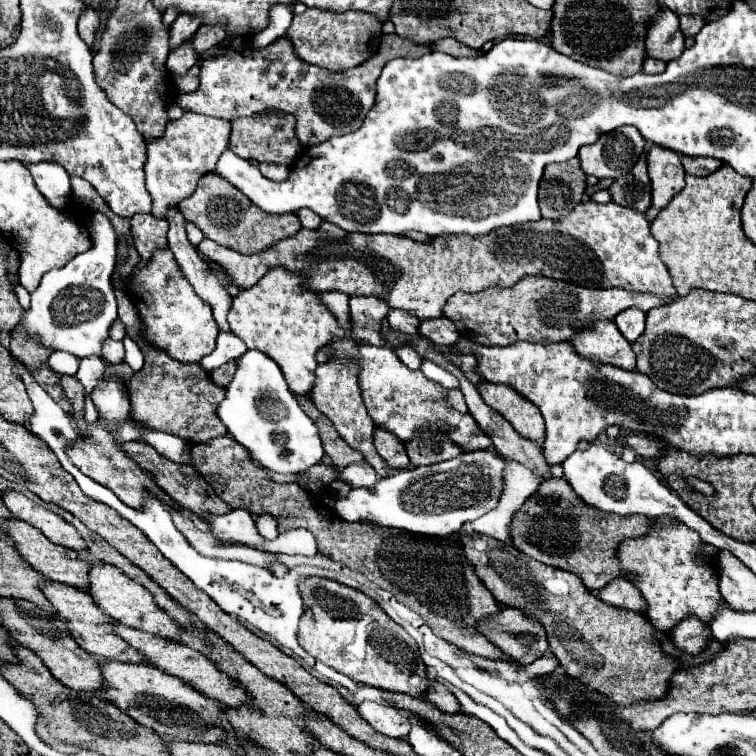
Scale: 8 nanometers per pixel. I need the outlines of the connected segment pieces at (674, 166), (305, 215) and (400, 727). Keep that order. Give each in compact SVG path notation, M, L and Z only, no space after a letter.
M657 144L649 148L647 162L653 186L653 202L645 216L651 222L669 204L669 200L685 186L685 170L681 166L681 154Z
M299 210L297 212L299 220L301 220L301 226L303 228L317 228L321 224L321 218L315 214L315 212L309 212L309 210Z
M363 702L357 706L359 714L381 734L391 738L403 738L409 734L413 718L383 702Z

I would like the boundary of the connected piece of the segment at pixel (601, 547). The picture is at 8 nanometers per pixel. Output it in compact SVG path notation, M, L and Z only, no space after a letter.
M545 480L539 490L521 506L511 522L511 536L523 554L567 572L577 574L589 592L599 592L615 578L635 580L617 564L617 548L625 538L639 538L655 522L647 516L615 516L585 504L565 480Z

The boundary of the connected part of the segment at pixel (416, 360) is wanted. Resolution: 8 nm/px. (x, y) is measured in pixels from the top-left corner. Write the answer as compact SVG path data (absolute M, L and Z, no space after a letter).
M403 346L403 348L397 348L395 352L397 352L399 360L401 360L407 368L411 368L411 370L419 370L419 366L421 366L421 358L419 358L419 354L415 354L413 348Z

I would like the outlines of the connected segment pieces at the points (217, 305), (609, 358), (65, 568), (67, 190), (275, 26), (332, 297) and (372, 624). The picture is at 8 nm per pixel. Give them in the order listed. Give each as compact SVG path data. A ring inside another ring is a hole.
M171 208L171 210L167 212L165 220L169 222L169 248L171 248L171 252L173 252L175 260L177 260L177 264L179 264L183 276L191 282L191 286L193 286L195 292L197 292L197 296L201 296L201 298L213 308L213 316L215 316L215 320L217 320L217 324L219 324L219 330L229 332L231 328L229 328L229 322L227 322L227 314L229 314L229 310L231 310L231 296L225 292L225 288L219 284L219 280L211 274L209 264L205 264L205 260L199 256L197 248L189 242L187 230L185 230L185 222L187 222L187 220L181 216L179 208Z
M597 320L597 324L577 332L569 344L579 356L589 358L595 364L611 364L623 370L635 370L635 352L621 336L613 320Z
M11 518L11 520L1 520L1 528L17 542L17 550L19 554L37 570L41 572L45 578L53 580L53 582L63 582L67 586L79 588L79 590L87 590L89 588L89 568L93 568L91 562L83 560L77 556L75 550L69 550L65 546L53 544L51 540L47 540L37 528L33 528L31 524Z
M37 162L27 164L37 190L47 198L47 202L55 208L63 208L71 200L71 182L65 168L57 162Z
M273 6L269 10L269 24L253 34L253 48L265 48L279 36L283 36L291 26L291 8L289 6Z
M325 292L321 294L321 300L325 302L325 306L335 314L337 322L349 330L351 328L351 318L349 318L349 296L341 294L341 292Z
M319 576L301 578L299 592L305 604L299 620L299 644L315 660L367 686L411 696L425 694L429 678L417 642L373 598L361 590Z

